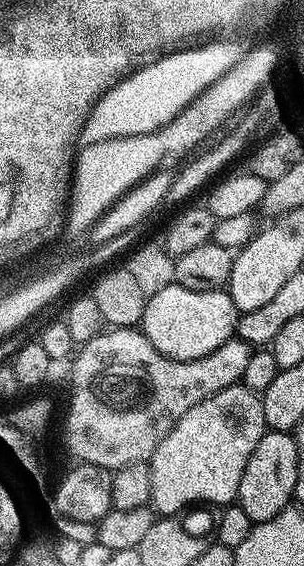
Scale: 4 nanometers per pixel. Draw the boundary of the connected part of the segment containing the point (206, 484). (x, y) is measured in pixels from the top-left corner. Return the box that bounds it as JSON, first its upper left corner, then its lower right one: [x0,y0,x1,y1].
[148,385,267,517]

